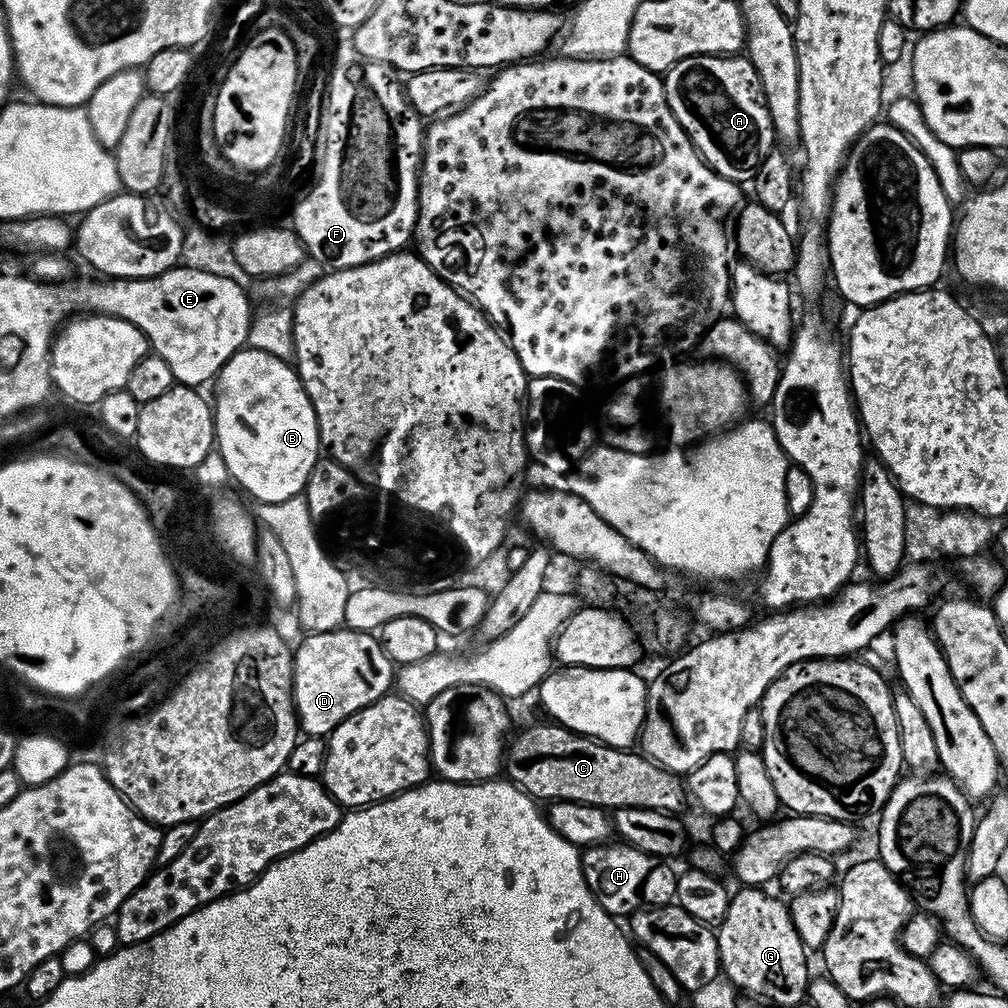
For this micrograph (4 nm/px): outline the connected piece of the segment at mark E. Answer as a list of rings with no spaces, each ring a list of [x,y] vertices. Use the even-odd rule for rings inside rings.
[[[191,266],[169,268],[160,276],[149,280],[117,280],[115,278],[96,278],[95,311],[102,314],[104,309],[112,308],[109,316],[124,312],[123,320],[128,320],[148,340],[151,351],[162,357],[166,366],[174,374],[176,384],[180,386],[201,386],[213,379],[226,363],[241,348],[245,347],[248,330],[254,321],[254,311],[248,305],[248,296],[244,288],[231,275],[203,272]]]

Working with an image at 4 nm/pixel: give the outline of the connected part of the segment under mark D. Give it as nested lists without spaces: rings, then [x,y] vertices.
[[[339,628],[334,631],[309,633],[303,638],[305,639],[304,642],[306,645],[304,645],[300,650],[297,649],[296,661],[293,663],[292,694],[295,713],[299,718],[298,724],[305,735],[308,735],[309,737],[327,737],[327,735],[340,725],[345,718],[349,717],[350,714],[356,713],[358,709],[365,708],[375,702],[378,698],[387,695],[391,691],[390,686],[392,684],[393,687],[396,678],[396,668],[389,655],[387,655],[381,639],[377,635],[370,633],[369,631]]]

